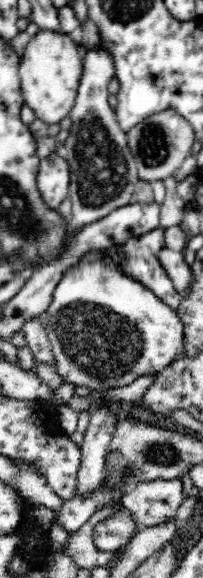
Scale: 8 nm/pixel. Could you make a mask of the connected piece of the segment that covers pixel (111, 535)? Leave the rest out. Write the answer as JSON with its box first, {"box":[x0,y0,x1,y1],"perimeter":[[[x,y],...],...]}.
{"box":[93,509,135,552],"perimeter":[[[128,509],[115,514],[112,518],[101,520],[93,531],[95,547],[101,552],[116,552],[135,534],[135,521]]]}

